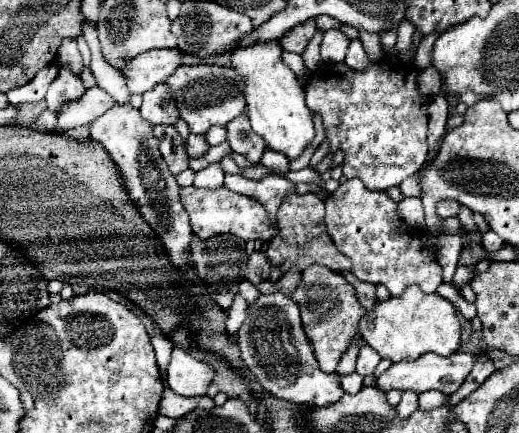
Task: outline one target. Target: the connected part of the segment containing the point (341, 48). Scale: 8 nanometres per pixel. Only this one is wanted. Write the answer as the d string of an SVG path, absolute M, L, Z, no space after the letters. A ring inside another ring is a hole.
M331 29L323 35L321 59L327 63L343 63L347 47L349 47L349 39L339 29Z

